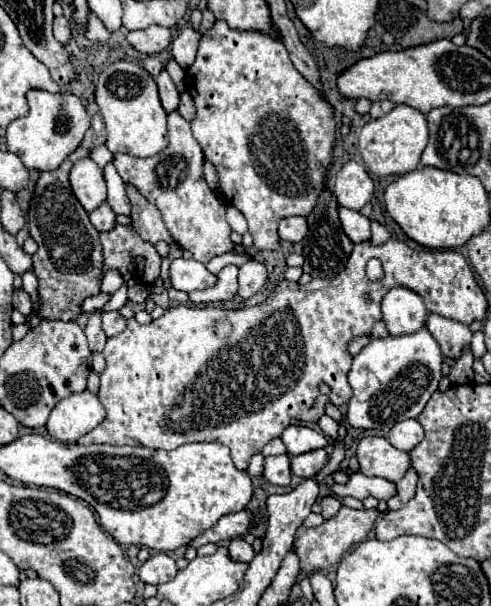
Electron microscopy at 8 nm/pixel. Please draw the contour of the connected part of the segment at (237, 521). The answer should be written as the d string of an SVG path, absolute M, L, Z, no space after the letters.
M237 511L237 513L229 513L225 517L221 517L213 527L209 527L205 533L201 533L201 537L195 537L193 541L189 541L187 547L187 561L195 559L197 549L205 543L219 543L221 541L231 541L235 537L241 537L249 531L251 525L255 525L259 519L257 513L249 513L249 511Z

